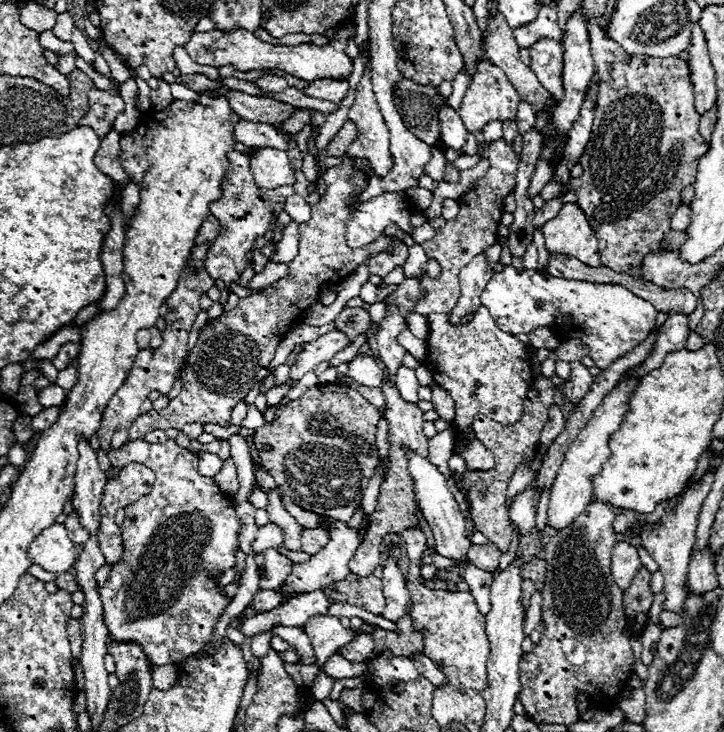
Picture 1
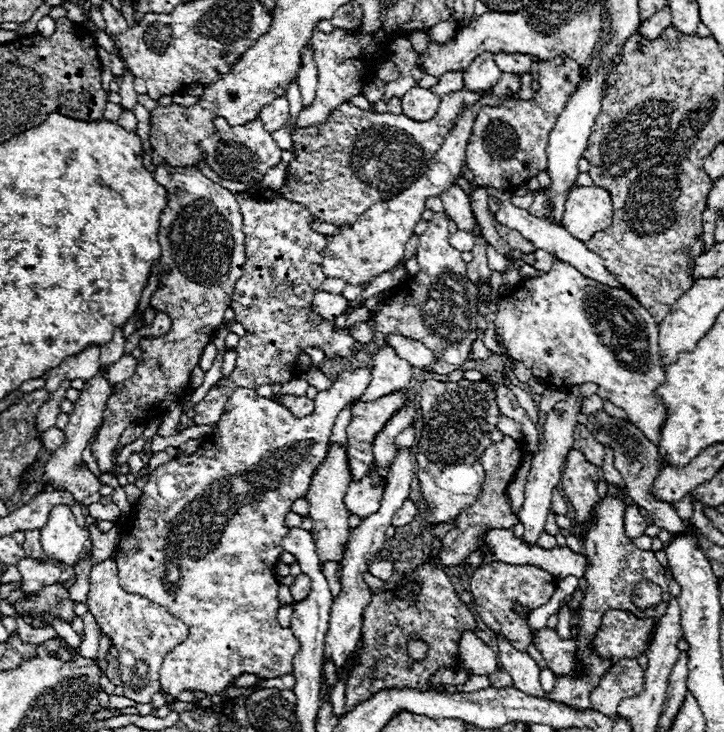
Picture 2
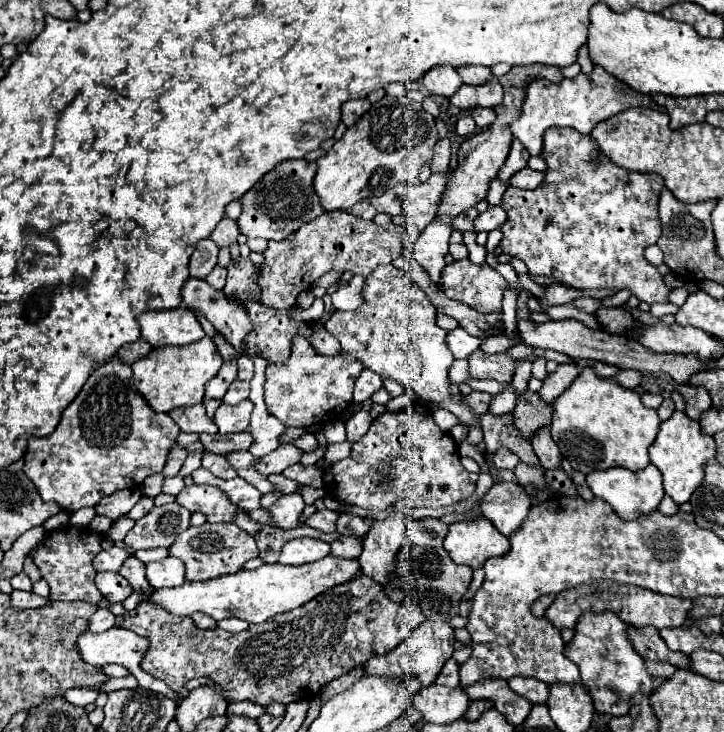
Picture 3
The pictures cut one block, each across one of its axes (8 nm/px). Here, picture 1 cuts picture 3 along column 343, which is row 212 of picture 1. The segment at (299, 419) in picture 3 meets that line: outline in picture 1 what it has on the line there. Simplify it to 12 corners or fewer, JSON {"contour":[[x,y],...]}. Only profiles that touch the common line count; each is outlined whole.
{"contour":[[406,192],[362,202],[346,224],[351,248],[373,242],[388,224],[412,234]]}

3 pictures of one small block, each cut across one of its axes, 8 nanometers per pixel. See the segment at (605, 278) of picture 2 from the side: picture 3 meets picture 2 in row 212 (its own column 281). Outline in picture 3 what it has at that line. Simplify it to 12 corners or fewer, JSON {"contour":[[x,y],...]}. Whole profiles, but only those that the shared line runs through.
{"contour":[[300,494],[280,496],[266,508],[270,524],[296,528],[304,500]]}

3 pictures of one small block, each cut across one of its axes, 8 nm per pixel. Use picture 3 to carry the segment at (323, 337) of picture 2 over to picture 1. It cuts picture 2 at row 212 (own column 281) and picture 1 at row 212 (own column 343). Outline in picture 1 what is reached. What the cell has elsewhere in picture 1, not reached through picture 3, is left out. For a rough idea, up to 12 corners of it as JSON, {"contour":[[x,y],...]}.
{"contour":[[228,152],[222,198],[222,232],[204,266],[228,288],[292,186],[256,186],[248,156]]}

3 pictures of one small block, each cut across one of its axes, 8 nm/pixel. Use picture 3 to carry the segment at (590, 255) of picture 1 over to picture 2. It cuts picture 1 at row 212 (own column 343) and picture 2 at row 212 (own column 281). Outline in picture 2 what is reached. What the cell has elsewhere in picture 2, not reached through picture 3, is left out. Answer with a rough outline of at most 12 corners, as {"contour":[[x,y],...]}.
{"contour":[[574,186],[562,224],[588,242],[612,224],[612,198],[600,186]]}

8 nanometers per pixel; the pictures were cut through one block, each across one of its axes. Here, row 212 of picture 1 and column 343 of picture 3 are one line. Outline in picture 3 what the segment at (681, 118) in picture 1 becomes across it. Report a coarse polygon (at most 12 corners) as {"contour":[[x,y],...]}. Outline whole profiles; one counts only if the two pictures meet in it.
{"contour":[[360,576],[246,632],[152,602],[120,626],[178,692],[268,706],[396,648],[426,618]]}

